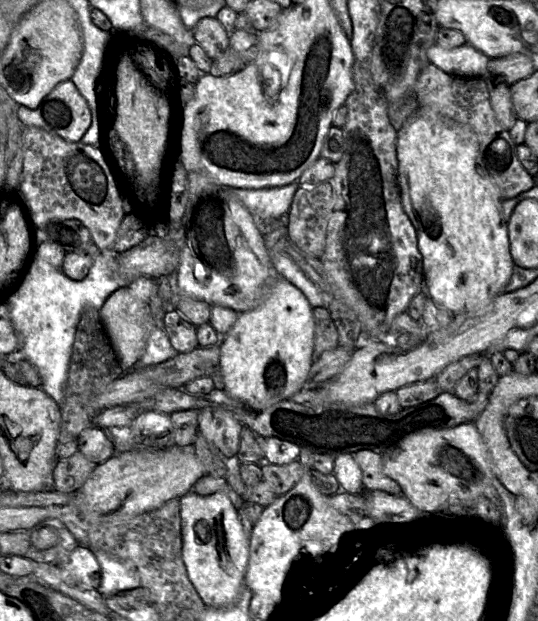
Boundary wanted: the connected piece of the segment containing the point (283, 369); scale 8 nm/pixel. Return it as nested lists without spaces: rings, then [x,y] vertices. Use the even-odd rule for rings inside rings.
[[[282,277],[272,283],[263,301],[255,308],[239,313],[237,320],[220,340],[219,376],[221,386],[233,399],[261,411],[286,399],[306,386],[314,349],[314,318],[305,295]]]

